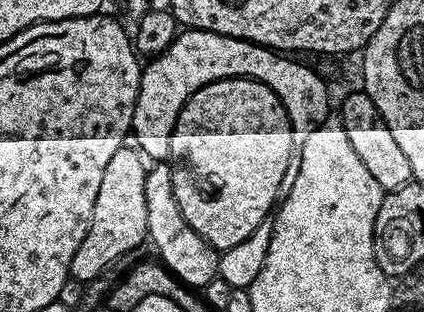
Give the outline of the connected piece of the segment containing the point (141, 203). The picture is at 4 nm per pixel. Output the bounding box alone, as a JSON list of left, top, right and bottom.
[70,144,148,284]

